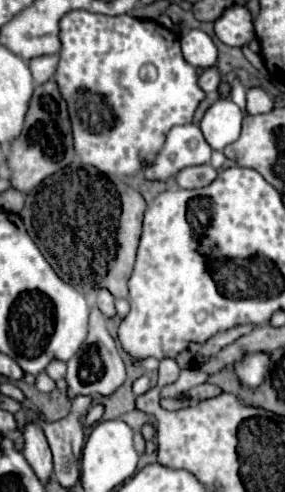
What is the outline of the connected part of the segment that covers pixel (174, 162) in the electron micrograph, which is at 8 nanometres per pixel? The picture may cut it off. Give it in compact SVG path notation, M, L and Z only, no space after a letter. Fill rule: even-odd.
M195 124L175 126L167 134L163 150L157 154L153 166L143 168L143 176L149 180L165 180L175 176L185 166L207 164L211 160L211 146L203 132Z

